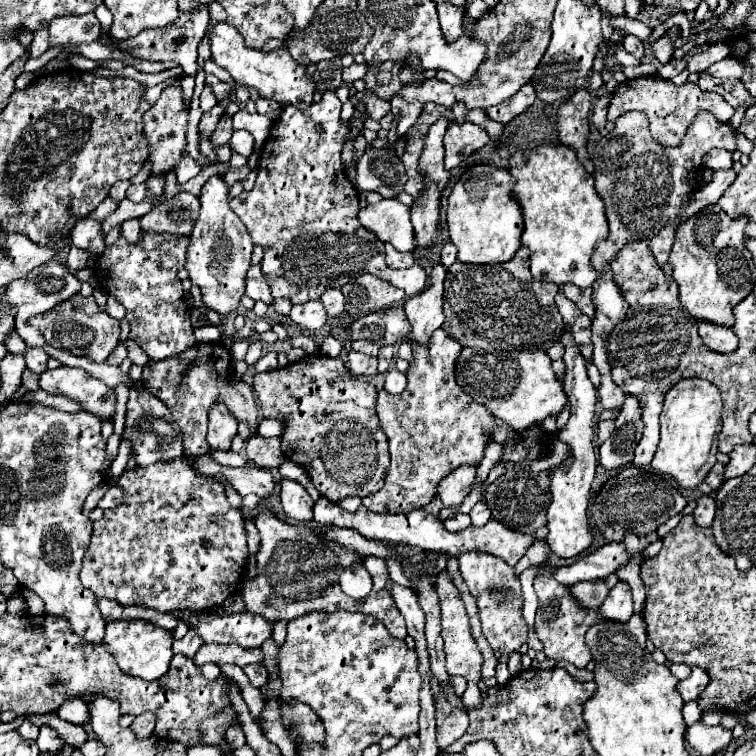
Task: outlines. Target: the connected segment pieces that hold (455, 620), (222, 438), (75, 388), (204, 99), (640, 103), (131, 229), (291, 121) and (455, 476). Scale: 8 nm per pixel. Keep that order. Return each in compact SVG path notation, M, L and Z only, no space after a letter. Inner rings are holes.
M442 572L438 576L438 582L436 582L436 592L438 592L438 598L440 598L440 608L442 608L442 638L444 638L444 652L446 652L446 668L448 668L448 674L460 674L466 678L466 690L464 690L464 706L466 710L472 710L480 704L480 688L478 688L478 682L482 678L480 674L480 668L484 664L484 658L482 658L482 652L476 644L476 640L472 638L472 632L470 632L470 620L468 620L468 614L466 614L466 608L464 608L464 602L460 598L460 590L454 586L454 582L450 580L448 572Z
M214 404L208 412L208 444L216 450L230 450L230 442L236 436L236 418L224 404Z
M60 366L56 370L48 370L40 374L38 386L48 394L62 394L80 402L84 408L88 408L88 412L96 414L98 418L114 416L114 390L108 388L104 382L92 378L82 368Z
M204 88L202 94L200 94L200 108L202 108L202 112L212 110L216 104L218 104L218 100L214 100L214 92L212 92L212 88Z
M642 76L642 78L626 80L614 90L614 94L610 98L610 106L608 106L608 120L616 122L624 112L630 112L630 110L638 110L648 116L650 134L662 146L680 144L680 140L686 136L686 130L688 130L692 118L702 110L716 116L718 122L728 122L734 114L734 108L728 102L724 102L720 96L716 96L714 92L712 94L700 92L698 84L692 84L692 82L674 86L670 80L664 80L658 76Z
M138 218L126 220L126 222L122 224L122 234L120 234L120 236L124 236L126 240L136 242L136 240L140 238L140 220L138 220Z
M324 92L322 100L318 104L312 104L308 112L286 106L282 116L272 124L270 136L262 148L254 190L242 192L238 198L232 198L230 208L248 228L252 242L262 246L264 250L260 266L274 298L288 298L292 304L318 300L324 290L342 288L352 276L366 272L394 284L408 296L414 296L428 286L428 272L420 264L401 270L388 268L384 260L384 244L376 240L376 234L372 234L358 222L358 190L346 176L344 164L340 160L342 142L350 134L350 122L344 122L340 118L340 106L342 102L334 92Z
M462 464L452 470L446 478L438 484L438 496L442 498L444 506L460 506L462 500L470 494L470 486L476 476L476 466Z

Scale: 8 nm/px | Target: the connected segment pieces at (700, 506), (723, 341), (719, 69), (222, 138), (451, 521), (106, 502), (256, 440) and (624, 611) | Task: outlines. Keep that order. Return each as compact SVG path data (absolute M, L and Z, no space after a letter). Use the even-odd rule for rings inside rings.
M700 496L696 500L696 510L694 510L694 522L700 528L708 528L712 526L714 520L714 512L716 512L716 500L712 496Z
M698 324L698 326L700 326L700 338L710 350L728 354L738 348L738 338L730 328L712 328L712 324Z
M724 58L716 64L712 64L706 74L710 76L716 76L716 78L736 78L740 80L740 76L744 74L744 66L742 66L742 60L734 60L734 58Z
M222 114L220 122L216 124L216 128L214 128L214 132L212 132L212 144L214 144L214 146L220 146L220 144L230 142L232 132L234 132L234 130L232 130L232 118L230 118L228 114Z
M456 514L456 516L448 518L448 520L444 520L444 528L448 532L460 532L460 530L464 530L468 526L470 526L470 516L468 514Z
M110 486L98 506L100 506L102 510L106 510L106 508L114 508L114 506L118 506L118 504L122 504L122 488Z
M254 434L246 440L244 452L248 460L258 468L272 470L284 462L284 454L280 452L280 438L262 438Z
M618 582L610 594L608 600L604 600L604 604L600 606L600 616L604 620L612 620L612 622L628 622L632 616L632 592L628 588L628 584Z

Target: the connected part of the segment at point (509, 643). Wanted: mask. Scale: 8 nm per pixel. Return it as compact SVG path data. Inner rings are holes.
M464 552L458 556L458 560L462 578L468 584L470 594L478 602L482 632L492 650L498 650L502 654L512 654L520 650L520 646L526 642L528 626L522 618L522 590L520 580L514 574L514 568L508 566L504 560L484 552Z

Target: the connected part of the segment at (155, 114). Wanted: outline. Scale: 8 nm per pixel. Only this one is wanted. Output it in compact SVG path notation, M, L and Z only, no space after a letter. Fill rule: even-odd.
M174 84L166 88L160 96L160 100L144 114L144 136L148 138L148 160L152 162L152 172L172 172L172 166L180 160L182 150L186 146L186 124L188 124L188 110L182 102L182 88L180 84Z

